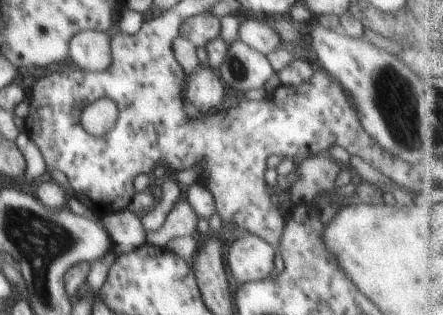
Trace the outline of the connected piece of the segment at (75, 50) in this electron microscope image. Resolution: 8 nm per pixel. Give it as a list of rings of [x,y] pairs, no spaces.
[[[80,31],[70,40],[69,57],[84,71],[106,71],[112,63],[110,42],[106,32]]]

